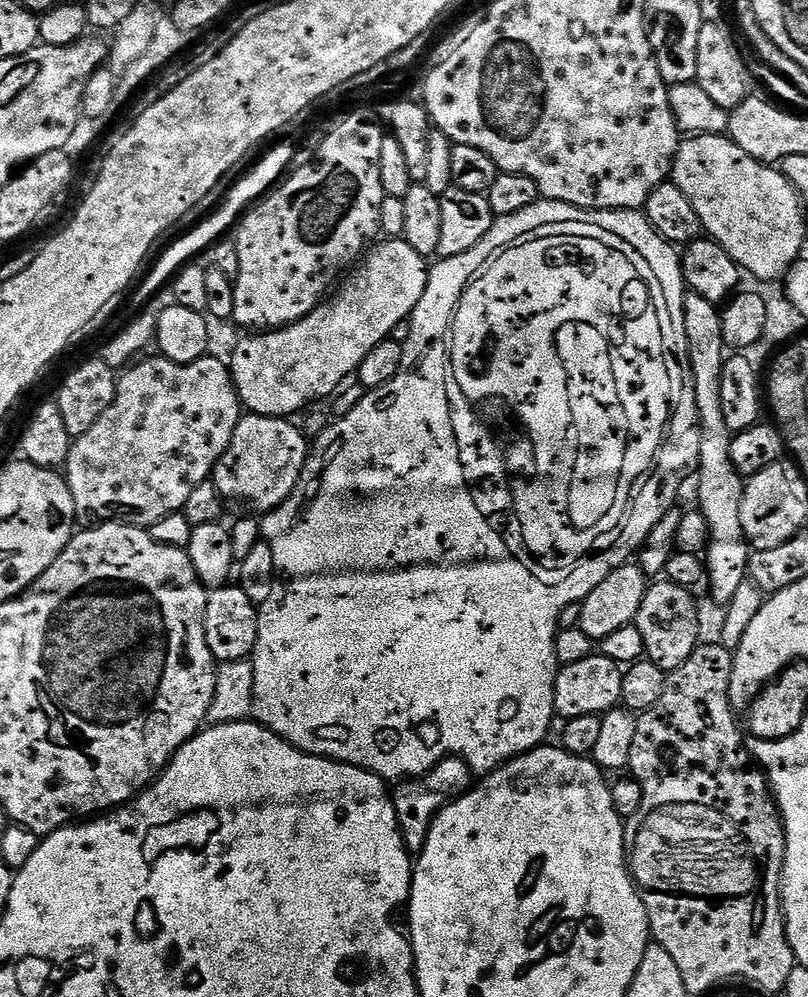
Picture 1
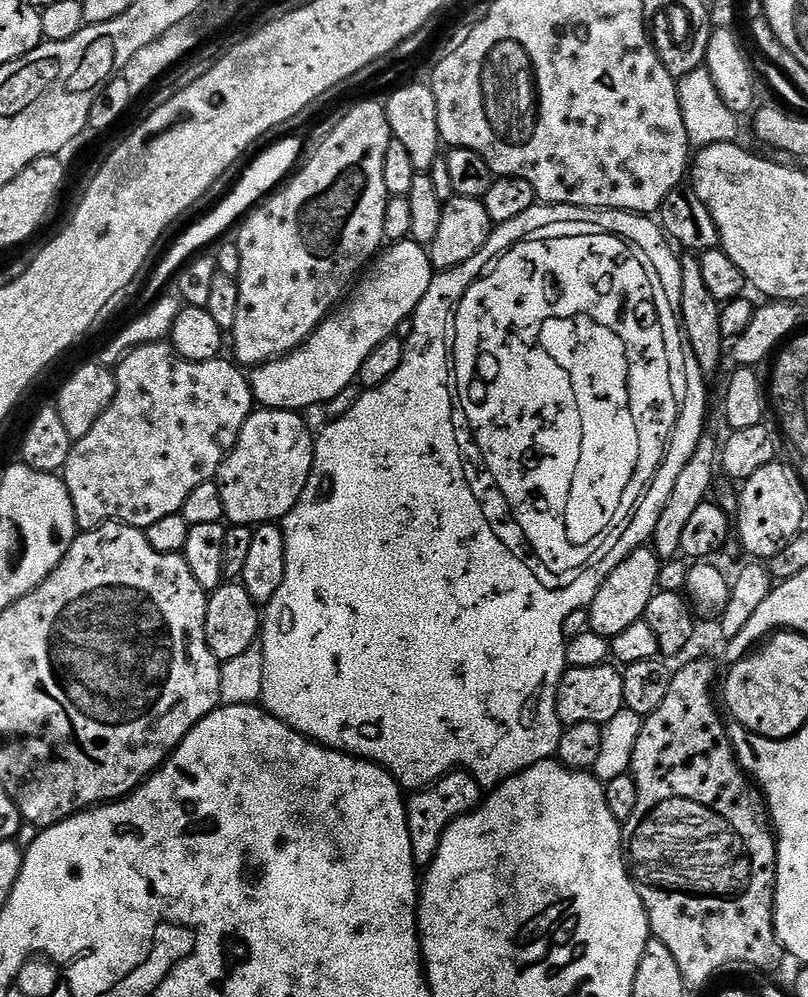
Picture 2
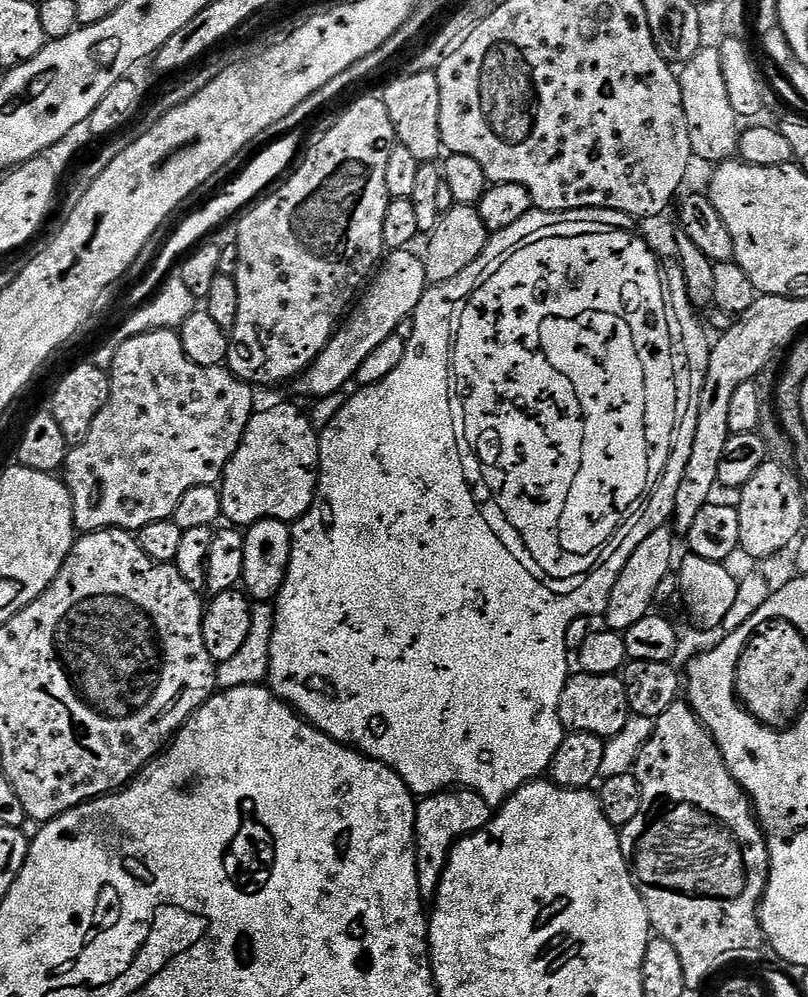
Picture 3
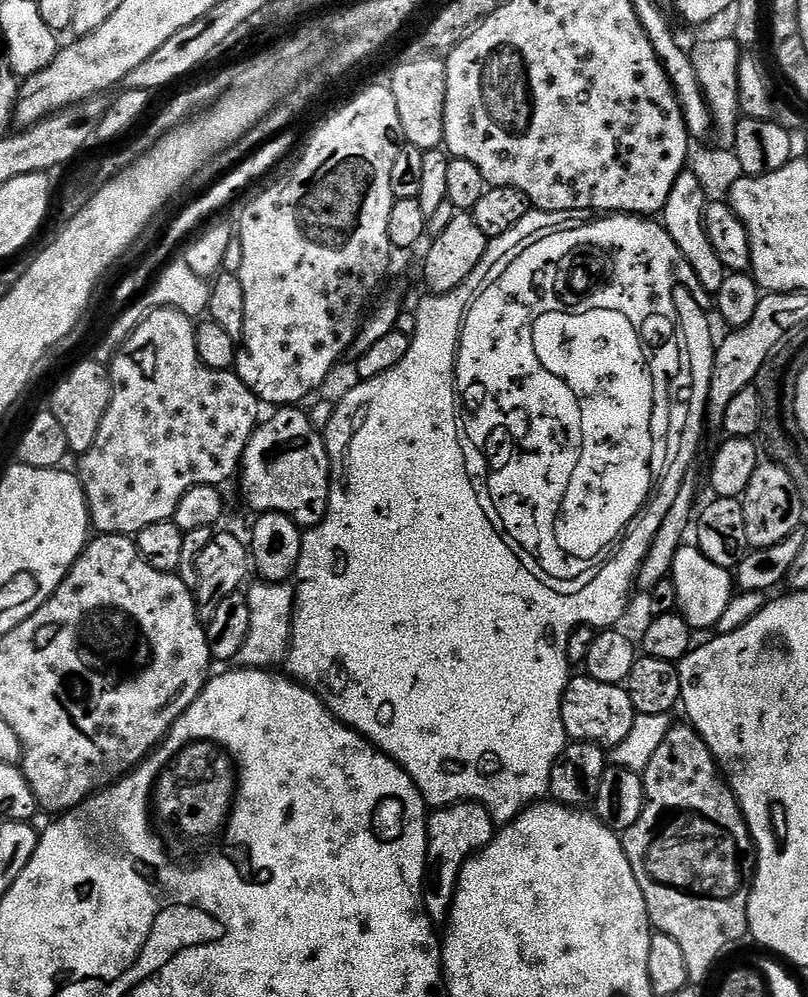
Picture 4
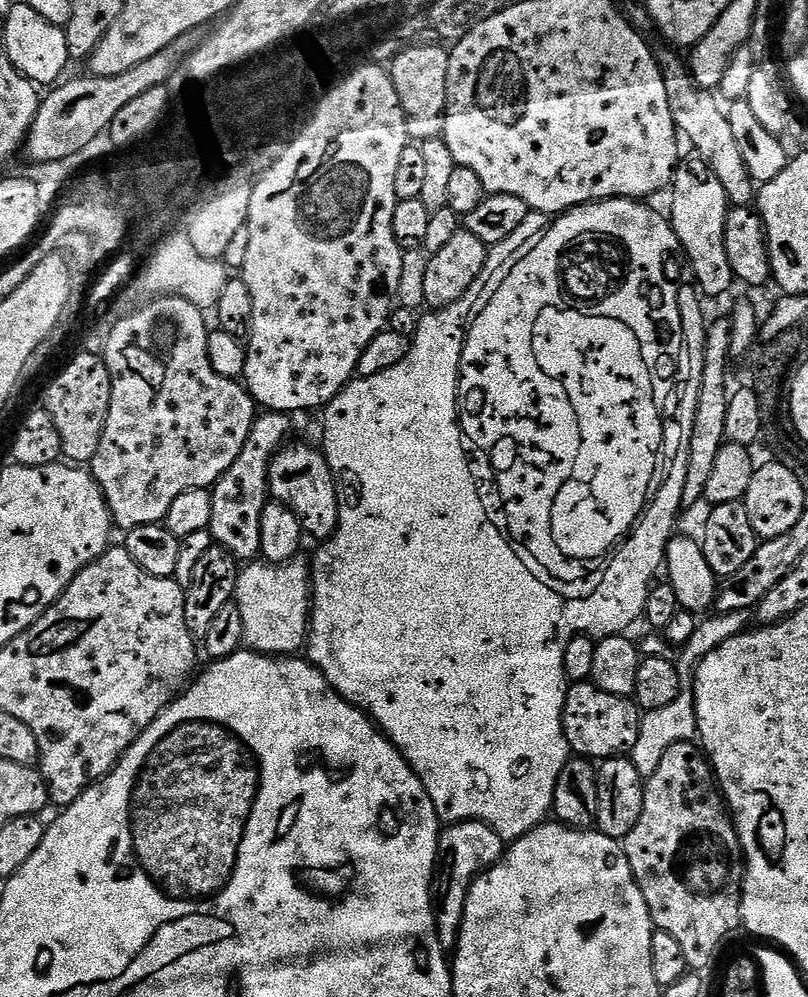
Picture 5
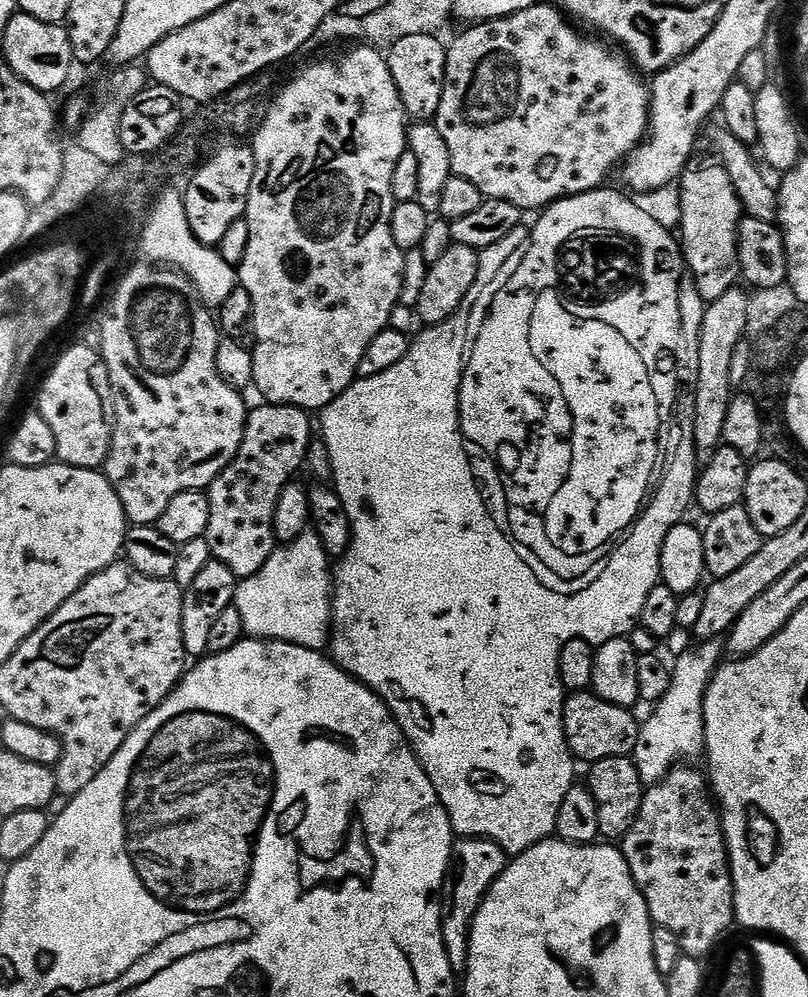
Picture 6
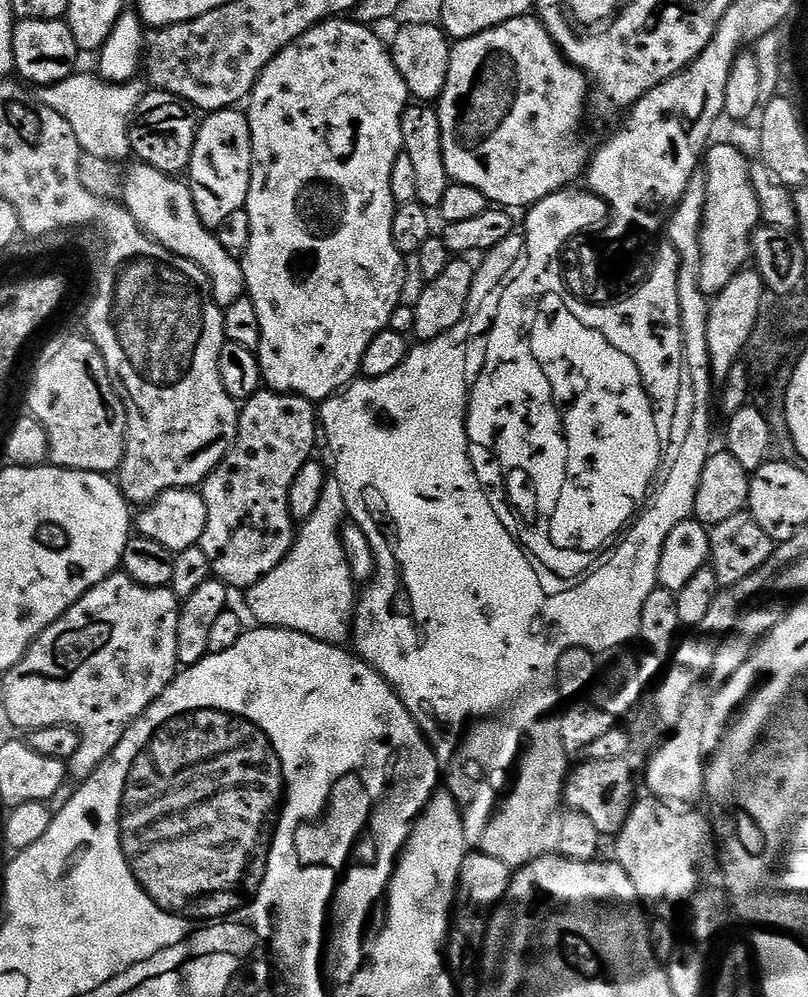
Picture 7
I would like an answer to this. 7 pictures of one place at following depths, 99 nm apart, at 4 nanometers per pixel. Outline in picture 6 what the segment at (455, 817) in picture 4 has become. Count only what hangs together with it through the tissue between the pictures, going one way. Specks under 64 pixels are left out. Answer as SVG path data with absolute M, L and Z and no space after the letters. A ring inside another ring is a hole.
M479 836L460 838L452 845L452 860L448 864L448 879L444 881L440 921L446 954L450 958L453 973L460 974L468 966L470 930L490 886L506 870L510 857L496 841Z

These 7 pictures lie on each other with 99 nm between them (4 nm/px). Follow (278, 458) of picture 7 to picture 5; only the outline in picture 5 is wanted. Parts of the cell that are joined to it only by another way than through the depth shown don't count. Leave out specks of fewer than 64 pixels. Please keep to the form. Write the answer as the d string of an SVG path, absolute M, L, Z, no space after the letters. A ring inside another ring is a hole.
M261 411L252 422L252 429L246 438L246 446L242 446L242 454L234 458L234 466L222 474L222 478L211 489L212 501L214 502L214 514L210 514L210 526L208 531L212 533L212 539L219 547L227 550L231 556L240 562L252 562L260 556L262 546L262 510L270 502L268 490L268 467L276 453L289 443L288 435L292 432L292 424L283 412Z

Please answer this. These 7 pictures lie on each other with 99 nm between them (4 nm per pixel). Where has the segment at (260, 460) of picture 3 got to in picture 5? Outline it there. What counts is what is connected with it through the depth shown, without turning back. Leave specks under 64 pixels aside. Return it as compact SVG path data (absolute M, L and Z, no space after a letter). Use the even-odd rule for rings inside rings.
M292 442L281 448L268 467L268 490L273 501L294 510L311 539L313 536L316 542L323 542L336 533L341 499L328 458L321 449L311 448L303 442Z

